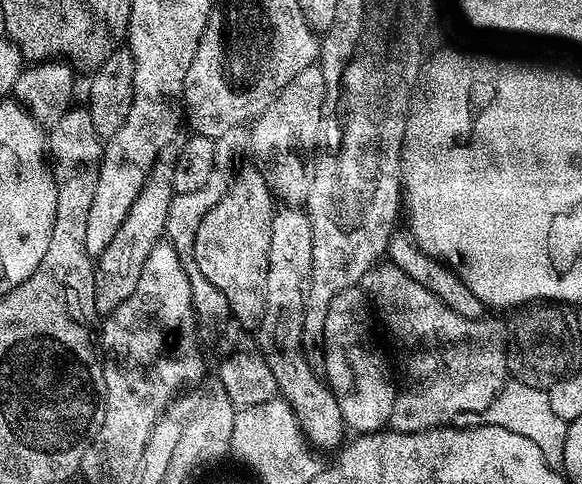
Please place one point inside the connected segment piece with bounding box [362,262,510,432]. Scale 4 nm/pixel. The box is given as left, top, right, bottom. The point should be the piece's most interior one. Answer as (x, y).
(451, 365)

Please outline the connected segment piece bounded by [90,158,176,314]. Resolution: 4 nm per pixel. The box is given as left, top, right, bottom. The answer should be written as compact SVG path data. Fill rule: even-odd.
M161 158L152 163L148 171L146 182L122 226L118 226L118 234L110 238L110 246L106 246L94 260L94 290L92 291L91 307L101 314L109 314L122 302L126 302L141 277L142 266L146 266L146 258L150 258L150 250L165 235L168 226L168 211L174 195L172 183L174 182L175 159Z

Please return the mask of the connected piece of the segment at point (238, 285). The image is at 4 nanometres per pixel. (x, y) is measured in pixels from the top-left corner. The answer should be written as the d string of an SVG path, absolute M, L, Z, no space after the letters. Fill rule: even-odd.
M242 168L235 173L222 202L202 218L202 226L198 226L198 234L194 234L194 262L198 262L198 270L202 270L206 282L218 286L218 290L226 294L226 302L232 311L231 319L241 329L255 330L259 328L266 310L266 274L270 262L274 197L264 176L256 168Z

